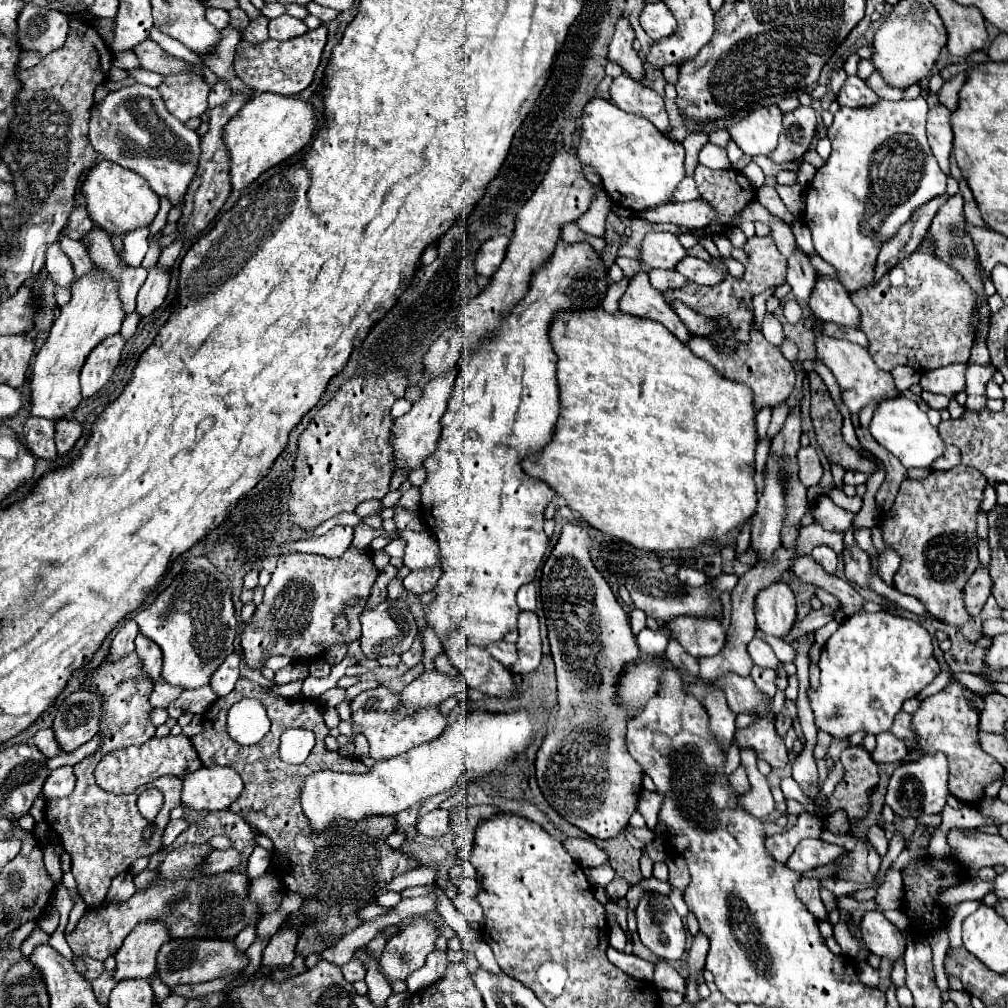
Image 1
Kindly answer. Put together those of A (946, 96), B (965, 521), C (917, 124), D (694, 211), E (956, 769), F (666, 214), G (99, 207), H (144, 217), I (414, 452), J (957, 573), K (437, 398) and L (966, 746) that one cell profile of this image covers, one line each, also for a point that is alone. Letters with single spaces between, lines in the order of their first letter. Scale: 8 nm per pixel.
A
B J
C
D F
E L
G H
I K

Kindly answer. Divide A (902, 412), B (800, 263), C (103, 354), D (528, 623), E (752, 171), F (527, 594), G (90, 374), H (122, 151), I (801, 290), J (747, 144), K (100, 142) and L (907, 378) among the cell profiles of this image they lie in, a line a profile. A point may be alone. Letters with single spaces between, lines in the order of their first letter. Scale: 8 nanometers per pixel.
A
B I
C G
D
E
F
H K
J
L

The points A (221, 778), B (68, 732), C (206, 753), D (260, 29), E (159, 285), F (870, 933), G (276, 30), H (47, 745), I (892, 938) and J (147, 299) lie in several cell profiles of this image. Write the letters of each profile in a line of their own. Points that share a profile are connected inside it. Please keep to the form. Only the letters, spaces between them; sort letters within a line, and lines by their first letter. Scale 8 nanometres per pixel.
A
B
C
D
E J
F I
G
H

